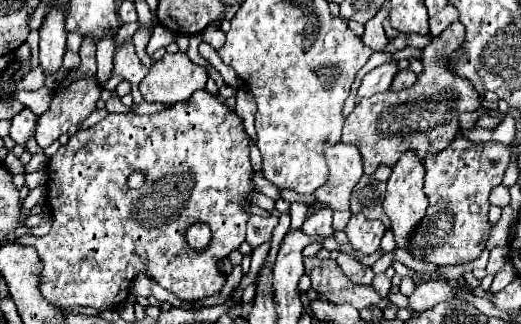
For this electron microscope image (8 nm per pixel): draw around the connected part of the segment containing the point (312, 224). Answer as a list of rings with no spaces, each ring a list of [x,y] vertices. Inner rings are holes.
[[[323,205],[321,209],[317,209],[313,215],[309,215],[303,223],[303,233],[307,233],[309,237],[329,237],[333,233],[333,225],[331,225],[331,217],[333,217],[333,211],[331,207]]]

